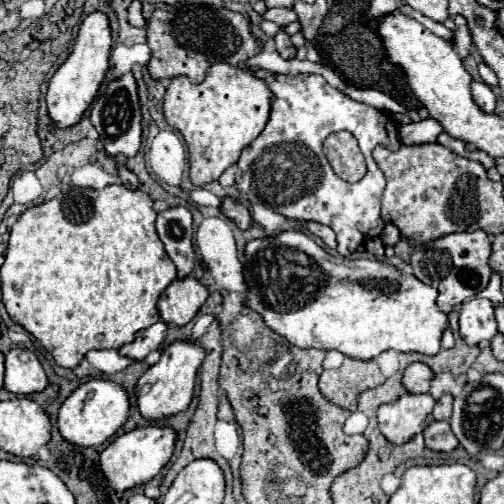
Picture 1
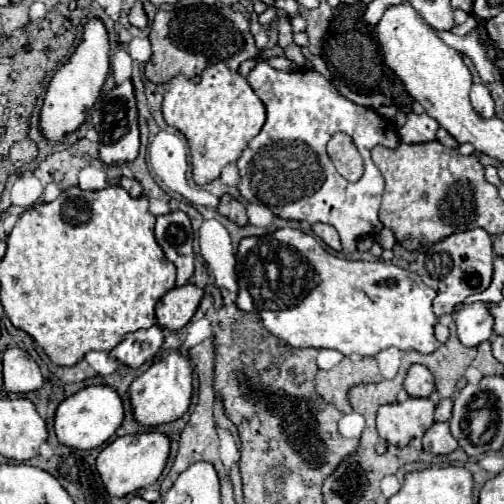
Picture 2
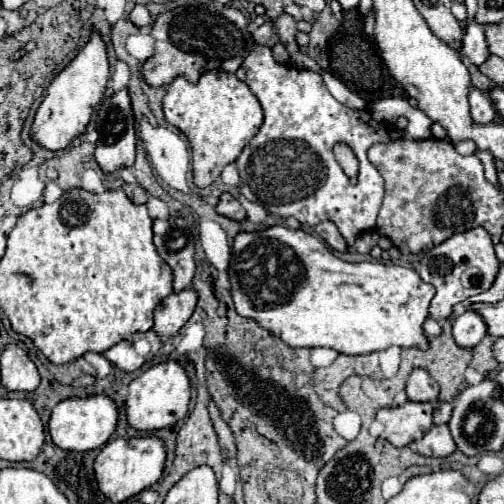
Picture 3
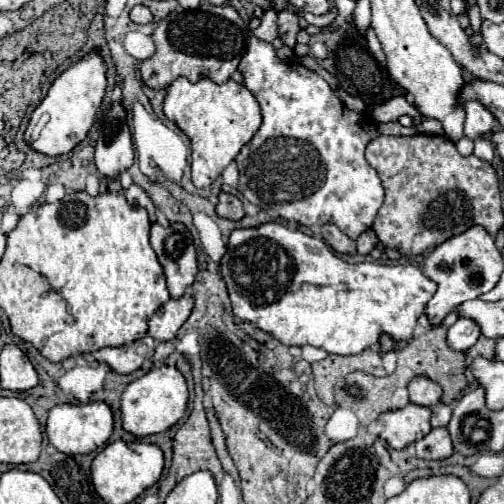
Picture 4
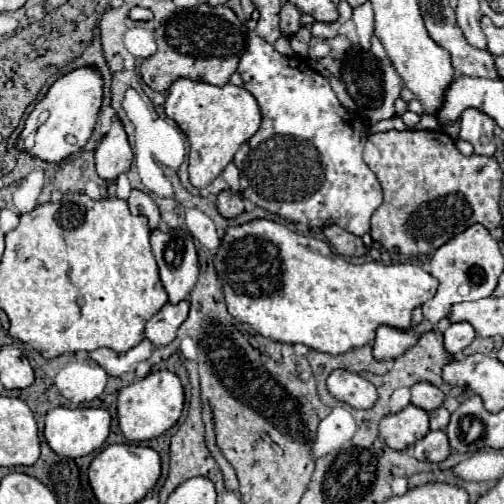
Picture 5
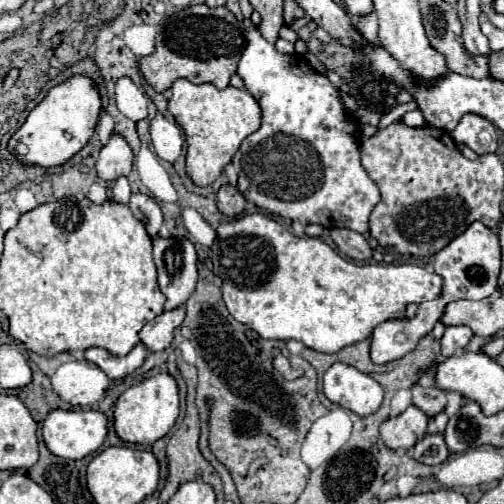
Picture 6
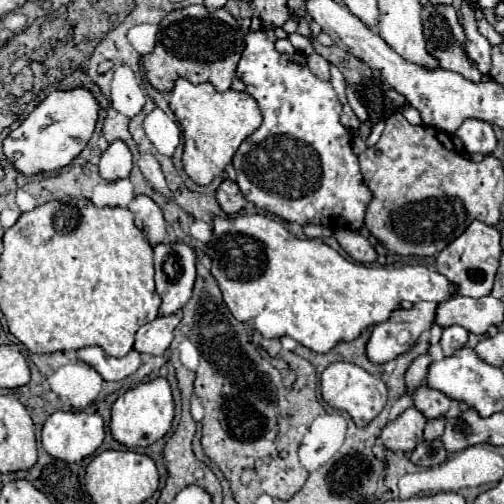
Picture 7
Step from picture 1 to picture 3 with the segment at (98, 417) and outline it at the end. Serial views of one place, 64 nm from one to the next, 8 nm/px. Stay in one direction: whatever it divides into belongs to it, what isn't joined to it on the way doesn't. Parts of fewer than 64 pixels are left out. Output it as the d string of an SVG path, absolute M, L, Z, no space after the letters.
M100 394L90 398L70 398L54 406L48 422L48 432L52 436L54 446L72 452L88 452L108 442L108 438L116 430L116 422L118 422L118 410L114 400L110 400L108 396Z

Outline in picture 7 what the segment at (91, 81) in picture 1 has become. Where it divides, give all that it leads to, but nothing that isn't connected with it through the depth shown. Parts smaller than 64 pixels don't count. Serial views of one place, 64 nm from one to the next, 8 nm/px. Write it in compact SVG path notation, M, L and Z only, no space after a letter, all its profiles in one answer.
M76 88L72 92L50 92L44 102L40 102L30 116L4 138L2 152L6 160L14 164L16 172L24 176L60 170L86 148L90 136L94 134L96 118L98 102L88 90Z

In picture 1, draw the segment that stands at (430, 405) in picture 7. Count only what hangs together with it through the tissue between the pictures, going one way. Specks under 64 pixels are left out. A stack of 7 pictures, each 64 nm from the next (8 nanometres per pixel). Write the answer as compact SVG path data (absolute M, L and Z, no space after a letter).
M414 362L410 364L406 370L404 370L404 378L402 378L402 384L408 392L412 394L424 394L430 390L430 380L434 378L432 370L422 364L422 362Z

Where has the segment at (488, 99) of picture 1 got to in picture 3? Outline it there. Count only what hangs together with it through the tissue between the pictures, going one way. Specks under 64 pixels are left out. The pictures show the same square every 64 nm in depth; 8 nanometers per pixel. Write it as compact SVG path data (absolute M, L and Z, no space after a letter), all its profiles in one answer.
M474 88L468 96L468 102L470 102L470 116L474 124L490 124L494 120L496 112L492 108L492 102L482 90Z

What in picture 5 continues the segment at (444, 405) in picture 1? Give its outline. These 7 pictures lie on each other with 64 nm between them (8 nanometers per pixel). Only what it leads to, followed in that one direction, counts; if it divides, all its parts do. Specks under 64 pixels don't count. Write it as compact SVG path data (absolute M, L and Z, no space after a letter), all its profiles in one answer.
M438 408L436 412L430 412L430 430L444 430L450 420L450 414L446 408Z

